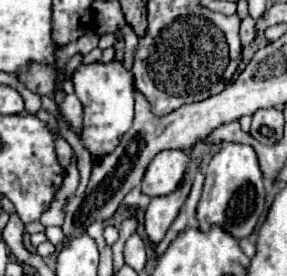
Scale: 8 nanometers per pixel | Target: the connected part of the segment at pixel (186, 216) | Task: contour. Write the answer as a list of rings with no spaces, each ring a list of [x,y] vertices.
[[[197,163],[197,173],[193,175],[193,183],[190,194],[187,198],[187,202],[183,205],[180,210],[178,218],[173,222],[173,226],[170,227],[169,231],[167,231],[163,240],[157,245],[155,250],[156,258],[159,258],[167,249],[167,247],[171,244],[171,242],[177,237],[177,235],[188,229],[190,227],[198,227],[198,220],[196,217],[196,208],[198,205],[198,201],[201,198],[201,193],[203,189],[204,180],[201,175],[201,163]]]

